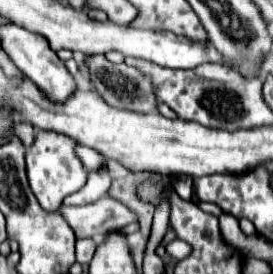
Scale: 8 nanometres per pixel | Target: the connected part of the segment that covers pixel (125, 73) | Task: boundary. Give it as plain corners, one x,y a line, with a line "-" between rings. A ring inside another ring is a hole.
86,55
84,65
90,73
90,85
94,87
96,93
100,93
100,97
108,105
136,111
136,113
146,113
146,111
158,109
160,101
156,99
156,87
152,87
152,79
148,79
142,71
136,71
136,67
130,67
126,63
120,63
120,65
110,63
104,55

